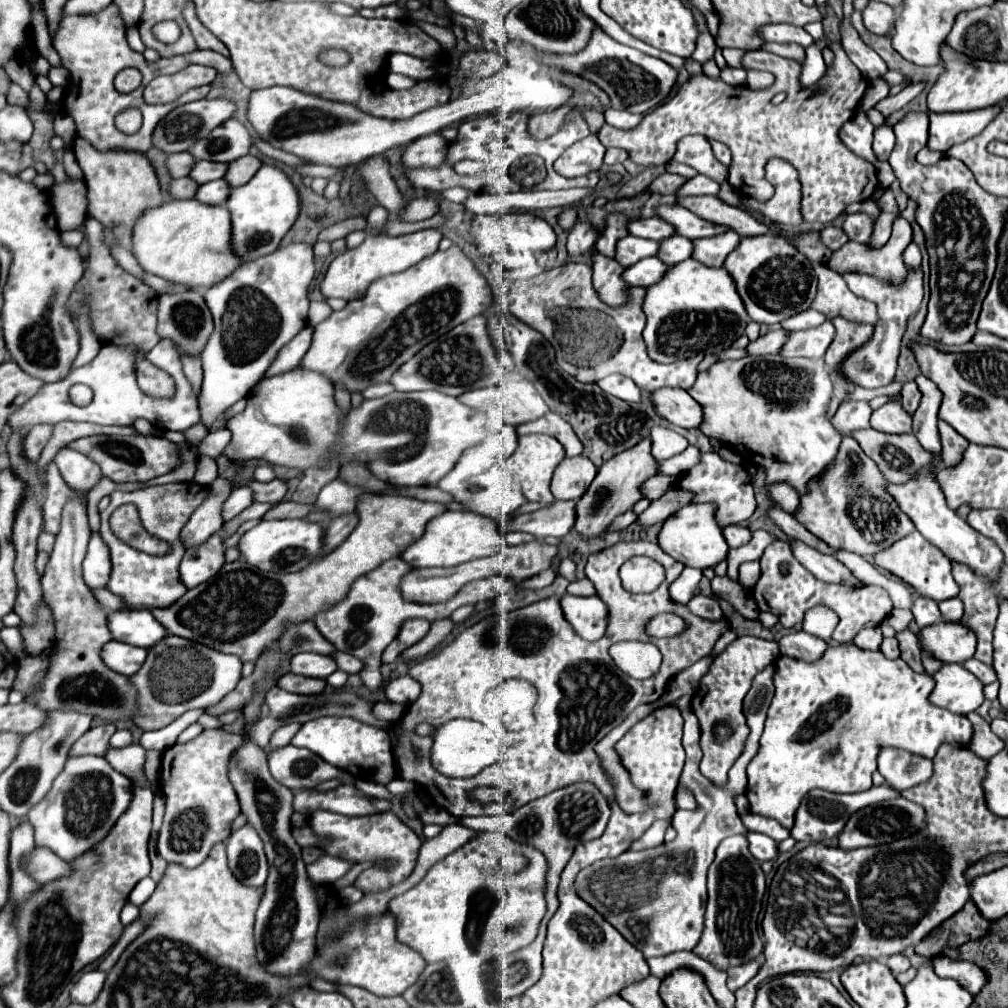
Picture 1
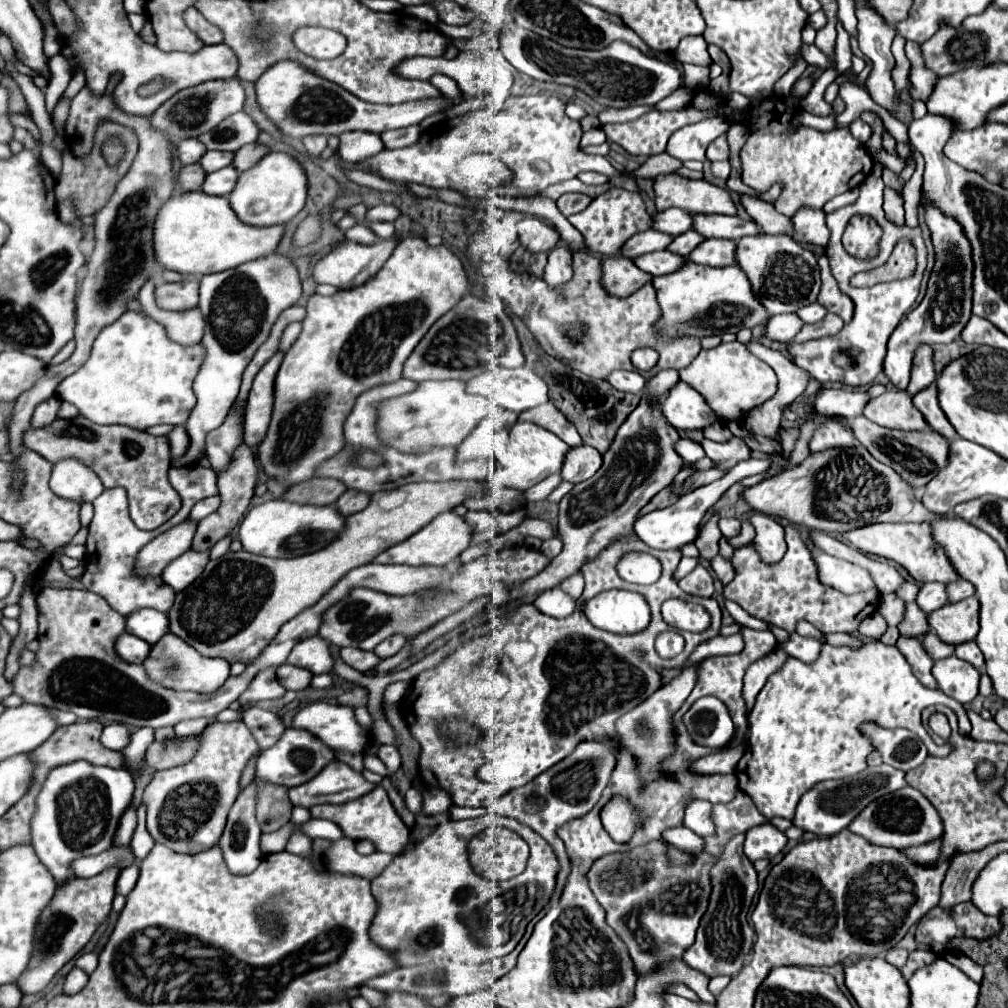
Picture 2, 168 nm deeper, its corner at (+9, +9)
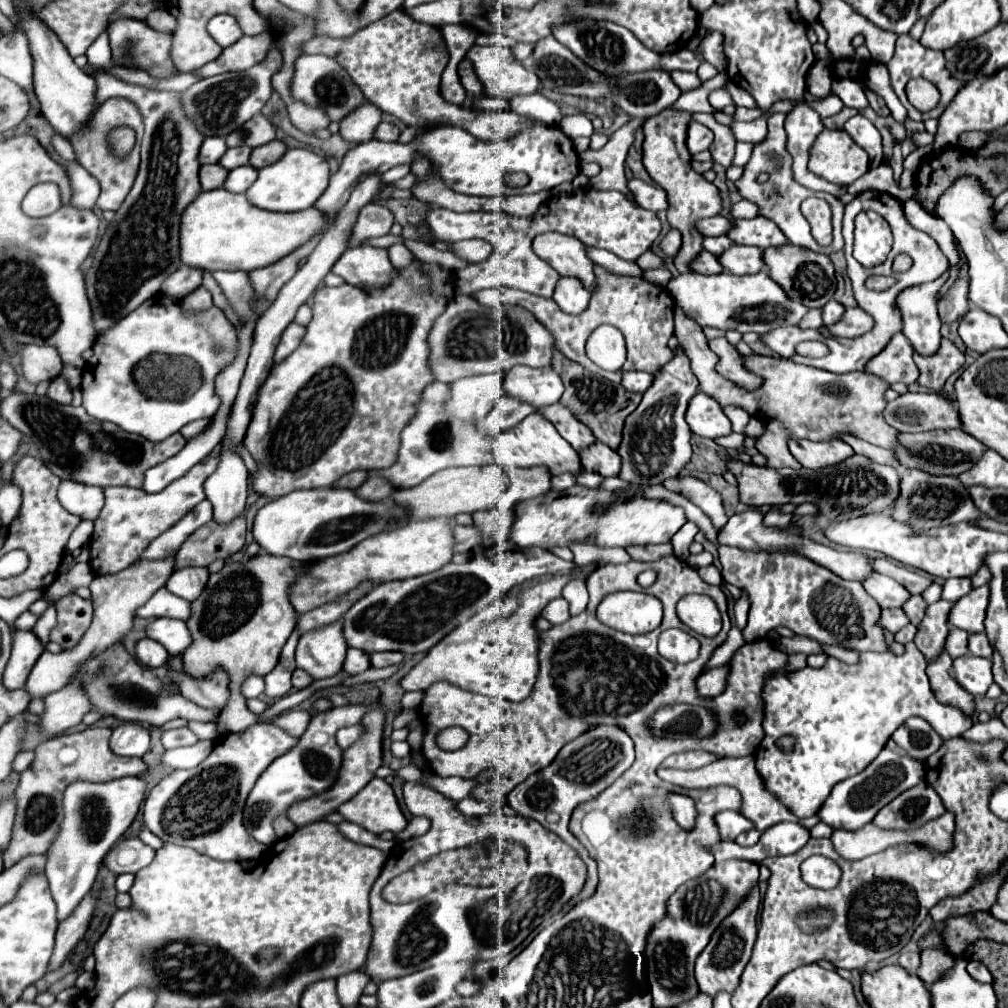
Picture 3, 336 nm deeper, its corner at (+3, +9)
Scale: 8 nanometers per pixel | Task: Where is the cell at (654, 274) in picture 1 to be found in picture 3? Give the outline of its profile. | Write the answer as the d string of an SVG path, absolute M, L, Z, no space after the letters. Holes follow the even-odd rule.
M701 252L701 258L695 258L693 260L693 264L691 264L691 268L695 270L695 272L701 272L701 274L721 274L725 268L721 266L721 262L719 262L719 258L715 256L715 254L711 254L711 252Z

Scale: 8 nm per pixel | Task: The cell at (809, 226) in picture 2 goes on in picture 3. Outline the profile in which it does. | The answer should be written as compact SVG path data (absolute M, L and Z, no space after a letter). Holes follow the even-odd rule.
M773 114L773 116L769 118L769 132L767 132L767 136L765 136L763 142L755 144L749 162L743 166L743 176L735 182L735 186L737 186L739 194L741 194L745 200L749 200L749 202L753 202L753 204L759 206L759 216L765 216L765 218L773 220L773 222L783 230L783 234L789 238L791 244L795 244L795 246L805 246L805 248L809 248L809 250L813 250L813 252L821 252L821 254L833 254L833 252L837 252L837 250L843 248L841 220L843 220L843 208L845 208L845 204L843 204L837 196L833 196L833 194L817 194L815 190L809 190L809 188L801 186L801 184L793 178L793 170L791 170L793 160L791 160L791 154L789 154L787 148L785 148L785 146L787 146L787 134L785 134L783 122L785 122L785 114ZM769 154L779 154L779 156L781 156L781 166L779 166L779 170L777 170L775 164L771 162ZM761 172L769 172L769 174L771 174L771 180L759 184L759 182L757 182L757 176L759 176ZM809 196L827 198L829 204L831 204L831 208L833 208L833 242L831 242L829 246L819 246L819 244L815 242L815 238L811 236L811 226L809 226L809 222L805 220L805 216L801 214L801 210L799 210L801 202L803 202L805 198L809 198Z

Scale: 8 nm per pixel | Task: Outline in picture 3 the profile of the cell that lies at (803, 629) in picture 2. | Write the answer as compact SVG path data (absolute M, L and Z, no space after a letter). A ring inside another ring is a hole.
M821 645L824 652L831 657L837 658L847 664L857 664L859 661L859 653L854 650L847 650L838 646Z

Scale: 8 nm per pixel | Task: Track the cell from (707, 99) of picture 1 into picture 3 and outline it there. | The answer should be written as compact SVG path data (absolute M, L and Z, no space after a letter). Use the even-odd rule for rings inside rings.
M825 128L813 144L809 170L833 184L849 186L869 170L869 156L844 130Z

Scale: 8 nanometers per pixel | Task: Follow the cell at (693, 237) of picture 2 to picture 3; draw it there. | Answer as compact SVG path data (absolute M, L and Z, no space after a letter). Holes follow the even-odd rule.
M717 236L717 238L705 238L705 250L721 256L727 248L733 246L733 240L727 236Z

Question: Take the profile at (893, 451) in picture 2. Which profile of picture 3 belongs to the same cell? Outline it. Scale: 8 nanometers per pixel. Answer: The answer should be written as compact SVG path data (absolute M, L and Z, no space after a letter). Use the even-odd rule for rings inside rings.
M933 430L921 434L901 434L901 442L905 442L905 450L901 450L901 454L895 454L901 466L919 468L929 474L941 474L941 476L959 476L971 470L987 450L983 442L979 442L971 434L965 434L963 430Z

